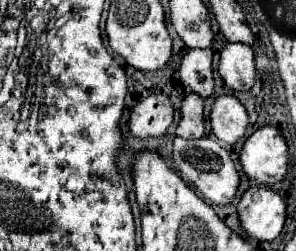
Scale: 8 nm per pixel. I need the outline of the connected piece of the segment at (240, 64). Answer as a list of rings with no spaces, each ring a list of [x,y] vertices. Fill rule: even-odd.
[[[228,42],[220,50],[218,72],[224,84],[236,92],[246,92],[254,84],[254,52],[248,44]]]

